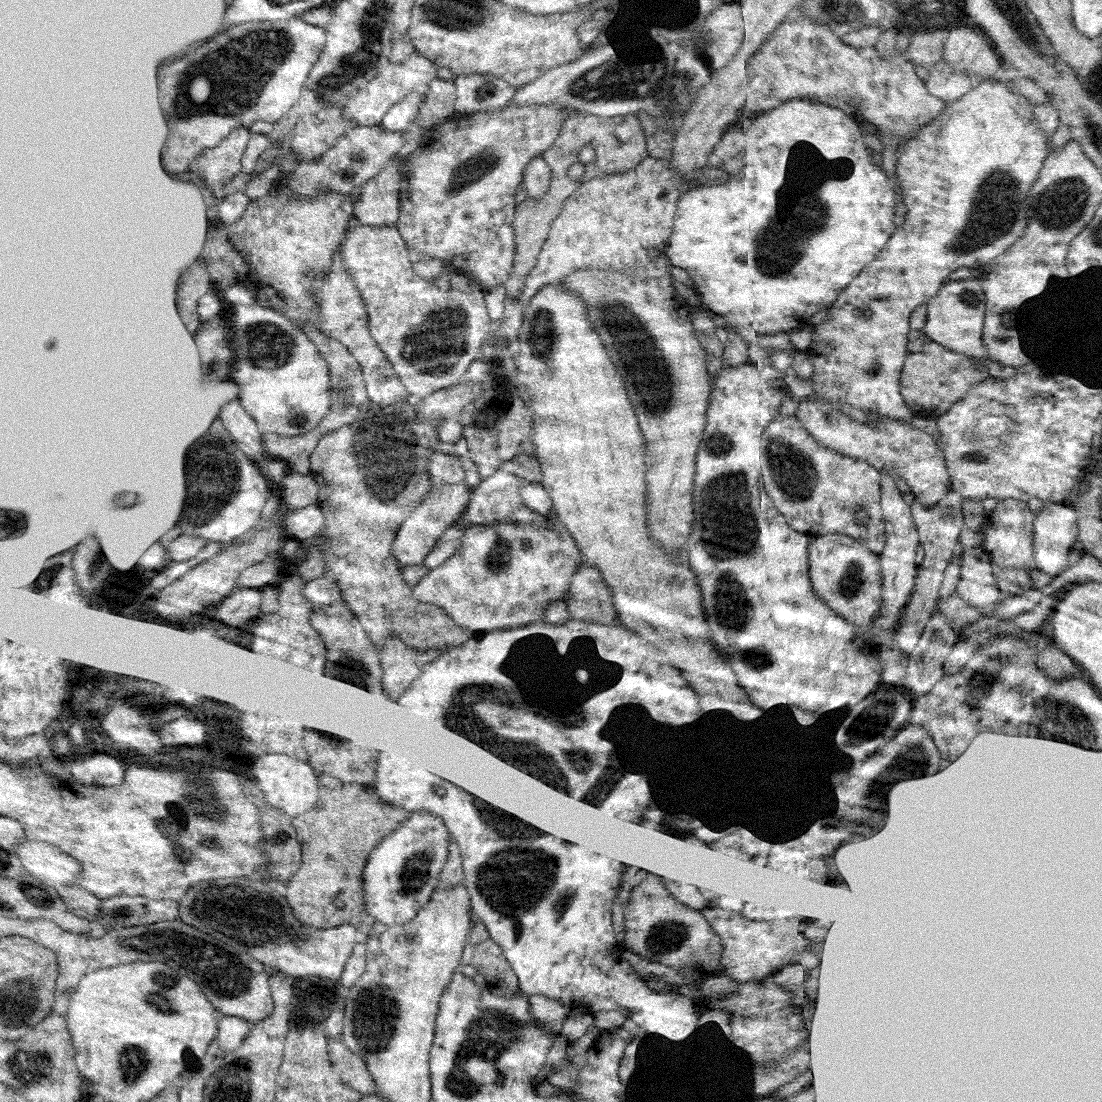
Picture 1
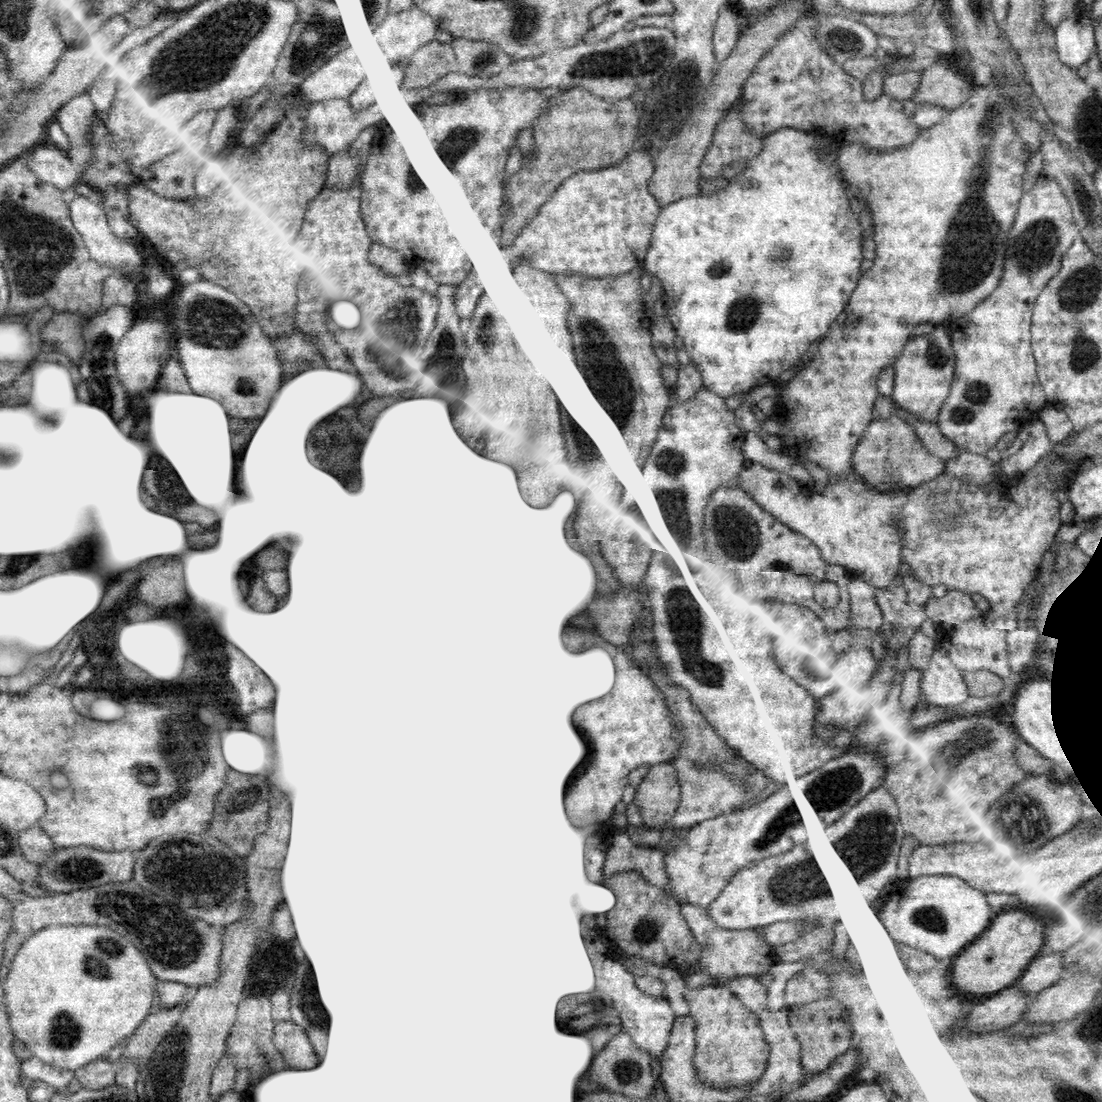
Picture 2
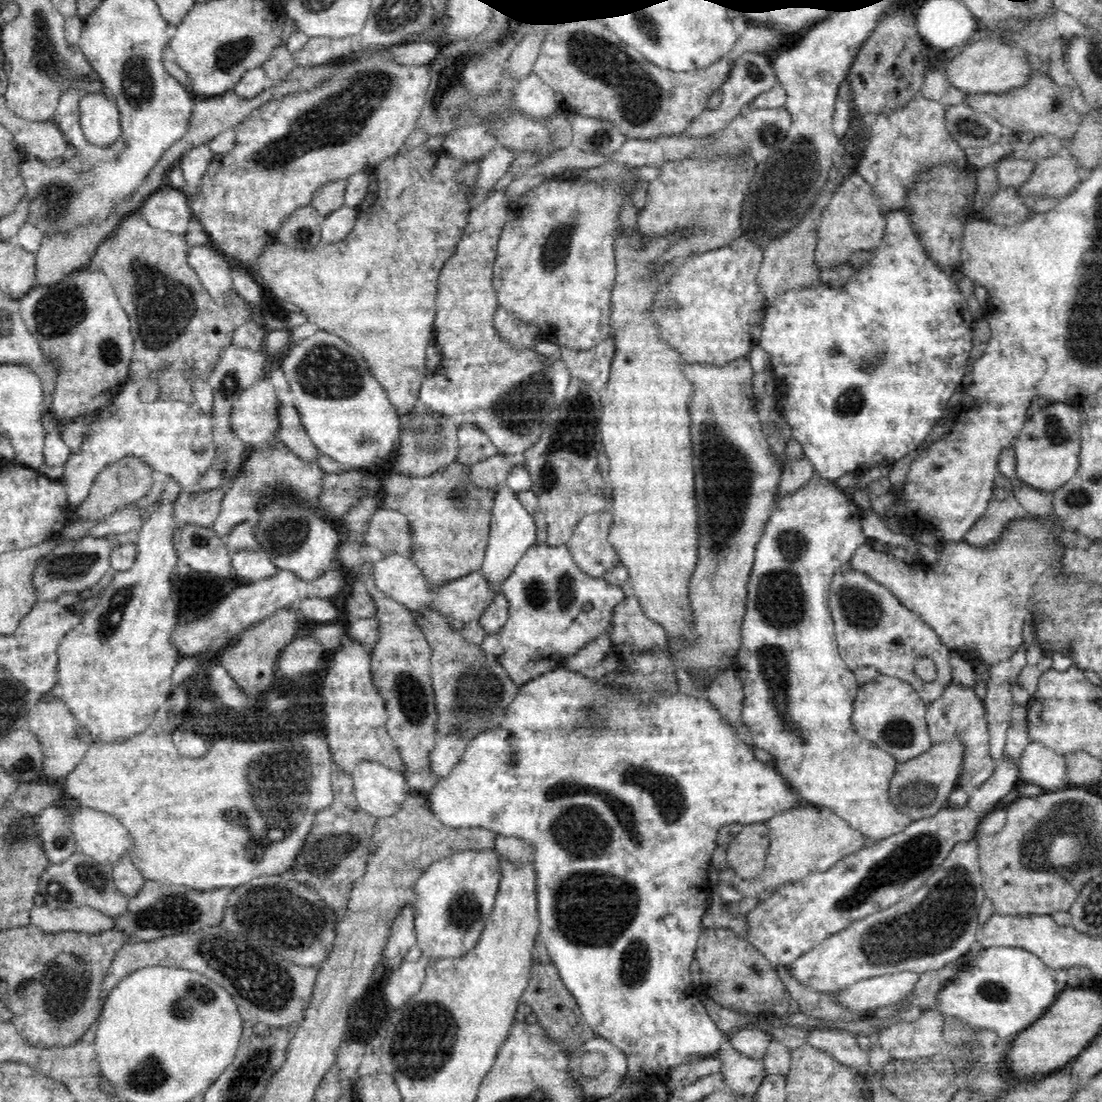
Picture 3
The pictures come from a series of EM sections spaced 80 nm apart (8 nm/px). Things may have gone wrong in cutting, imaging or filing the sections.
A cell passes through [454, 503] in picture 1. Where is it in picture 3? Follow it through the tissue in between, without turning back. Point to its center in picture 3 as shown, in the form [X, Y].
[462, 600]

